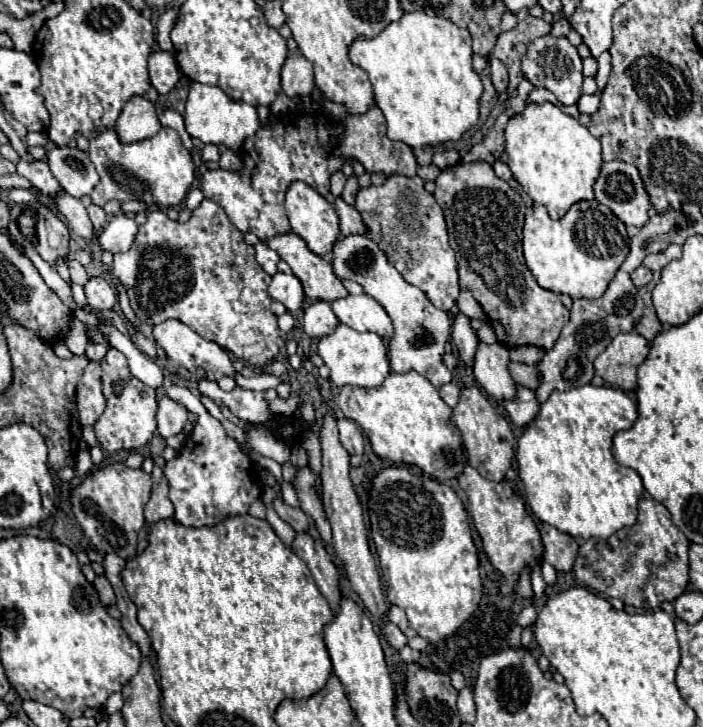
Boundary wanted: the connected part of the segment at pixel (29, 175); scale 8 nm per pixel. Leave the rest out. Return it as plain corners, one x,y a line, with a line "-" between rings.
19,160
17,162
17,174
25,176
39,192
45,192
45,194
59,192
59,184
55,184
55,176
51,176
51,170
47,168
47,162

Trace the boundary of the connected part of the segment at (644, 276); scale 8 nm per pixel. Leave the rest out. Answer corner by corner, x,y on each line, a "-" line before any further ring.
639,266
637,270
631,272
631,280
633,280
633,284
635,284
637,288
641,288
641,286
645,286
645,284
651,282
651,270

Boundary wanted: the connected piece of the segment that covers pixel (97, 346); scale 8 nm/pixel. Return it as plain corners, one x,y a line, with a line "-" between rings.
90,342
86,348
85,355
89,360
103,360
106,355
108,347
105,344

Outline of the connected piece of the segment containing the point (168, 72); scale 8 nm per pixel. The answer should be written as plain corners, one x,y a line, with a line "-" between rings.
157,50
149,54
147,62
149,62
151,84
157,88
159,94
167,94
171,88
175,88
175,84
181,78
181,72
173,54

